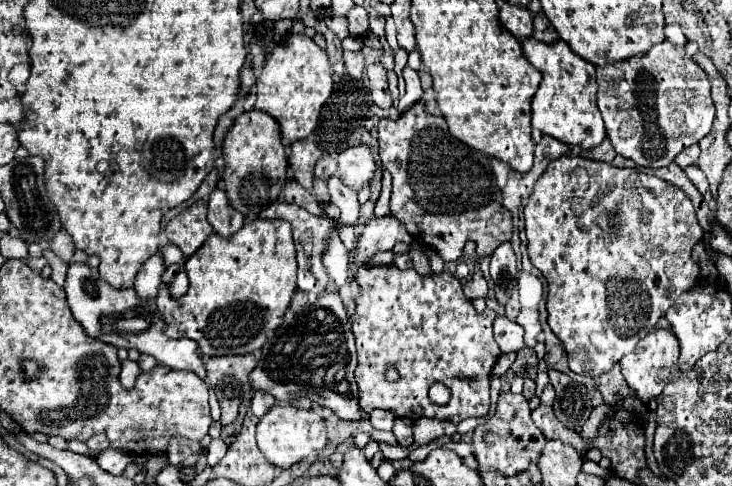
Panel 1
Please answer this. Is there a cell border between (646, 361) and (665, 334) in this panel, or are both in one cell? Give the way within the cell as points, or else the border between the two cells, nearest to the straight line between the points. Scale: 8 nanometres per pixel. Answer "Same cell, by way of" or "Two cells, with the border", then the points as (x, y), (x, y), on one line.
Same cell, by way of (649, 351), (657, 348)

